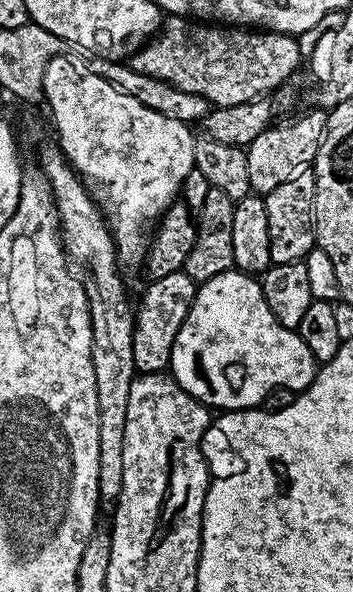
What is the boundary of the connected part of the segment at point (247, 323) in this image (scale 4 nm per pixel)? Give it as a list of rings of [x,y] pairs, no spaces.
[[[235,269],[222,273],[218,277],[210,277],[205,283],[201,283],[197,286],[194,301],[186,313],[186,321],[182,321],[182,329],[178,329],[178,337],[174,341],[172,362],[170,364],[171,374],[184,391],[193,395],[195,399],[200,400],[201,403],[207,405],[209,408],[215,409],[215,407],[224,407],[223,410],[225,412],[259,408],[267,395],[279,387],[285,387],[294,393],[304,391],[314,381],[317,370],[318,364],[315,357],[310,353],[306,341],[302,341],[302,337],[296,330],[282,325],[278,321],[278,317],[274,317],[274,313],[270,313],[270,305],[266,305],[266,297],[260,288],[260,279],[246,274],[245,271],[238,271]]]

